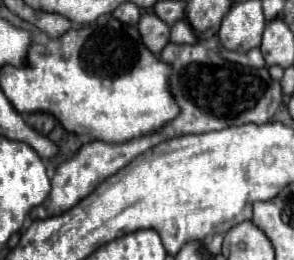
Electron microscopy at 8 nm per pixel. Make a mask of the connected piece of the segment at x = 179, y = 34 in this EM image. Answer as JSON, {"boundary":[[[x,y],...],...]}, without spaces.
{"boundary":[[[179,20],[177,24],[171,26],[171,40],[177,44],[195,44],[199,38],[185,20]]]}

